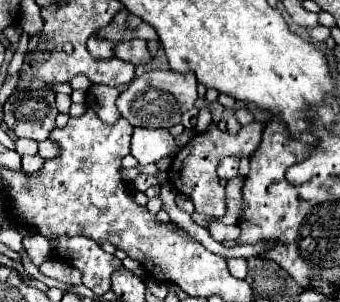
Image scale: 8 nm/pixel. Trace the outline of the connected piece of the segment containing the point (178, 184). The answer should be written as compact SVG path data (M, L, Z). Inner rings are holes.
M251 122L247 126L241 126L241 130L235 136L221 132L215 124L211 124L207 132L197 134L183 150L179 150L179 154L171 162L169 178L181 194L185 194L193 200L195 212L213 214L213 216L225 214L225 210L227 210L225 188L219 182L217 164L219 164L219 160L223 160L227 156L250 157L261 142L261 134L263 134L263 124L259 124L259 122Z

